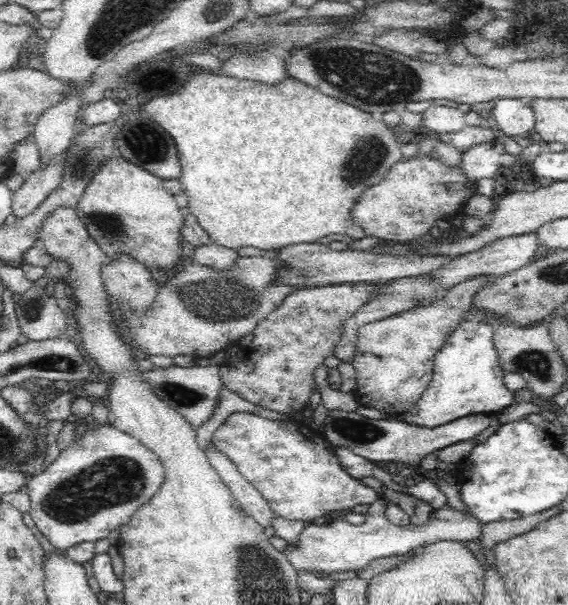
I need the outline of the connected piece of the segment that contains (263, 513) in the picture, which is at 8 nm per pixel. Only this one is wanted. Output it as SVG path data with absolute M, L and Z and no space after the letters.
M208 439L202 447L208 463L240 502L241 508L250 514L260 526L271 526L273 511L260 492L239 471L236 464Z

